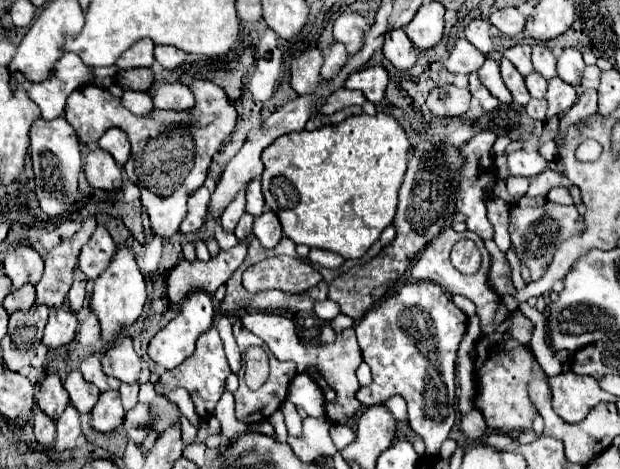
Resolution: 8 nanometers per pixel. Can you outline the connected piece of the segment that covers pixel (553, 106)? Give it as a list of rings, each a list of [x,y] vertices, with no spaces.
[[[559,76],[551,78],[549,80],[549,88],[547,88],[547,102],[549,102],[549,110],[547,110],[547,116],[555,116],[555,114],[561,114],[561,112],[567,112],[573,102],[577,100],[577,92],[571,84],[563,82]]]

